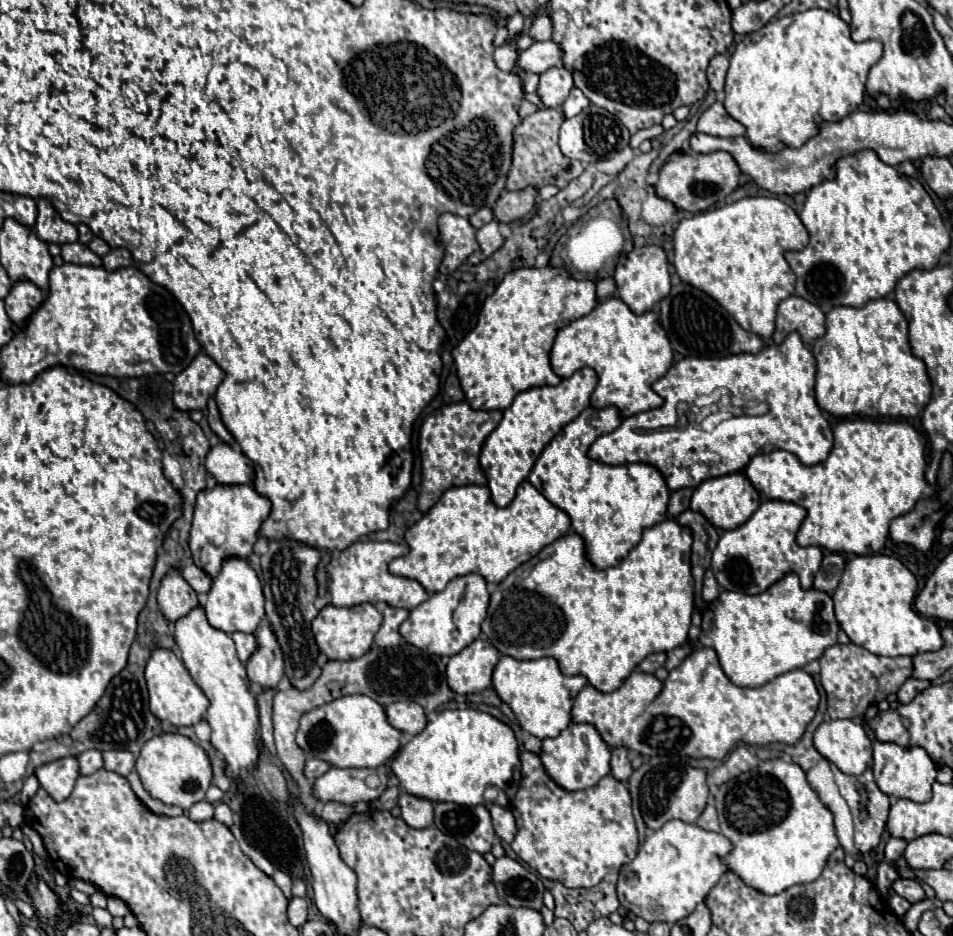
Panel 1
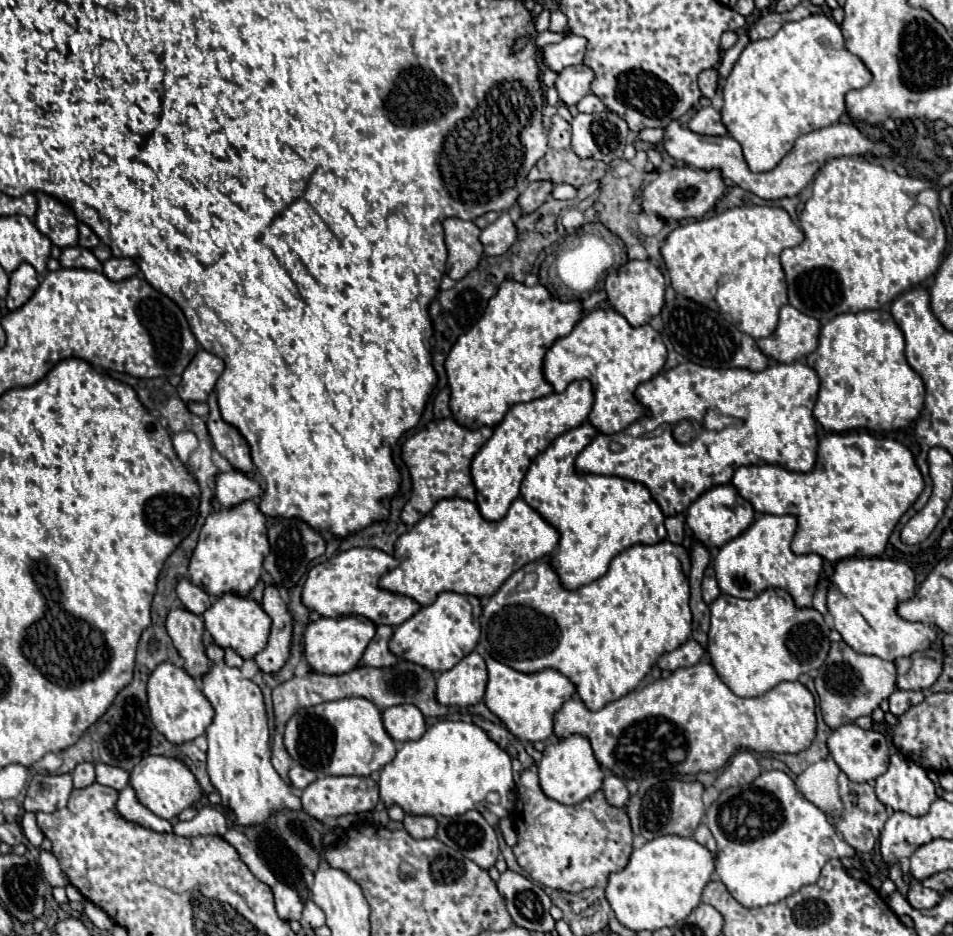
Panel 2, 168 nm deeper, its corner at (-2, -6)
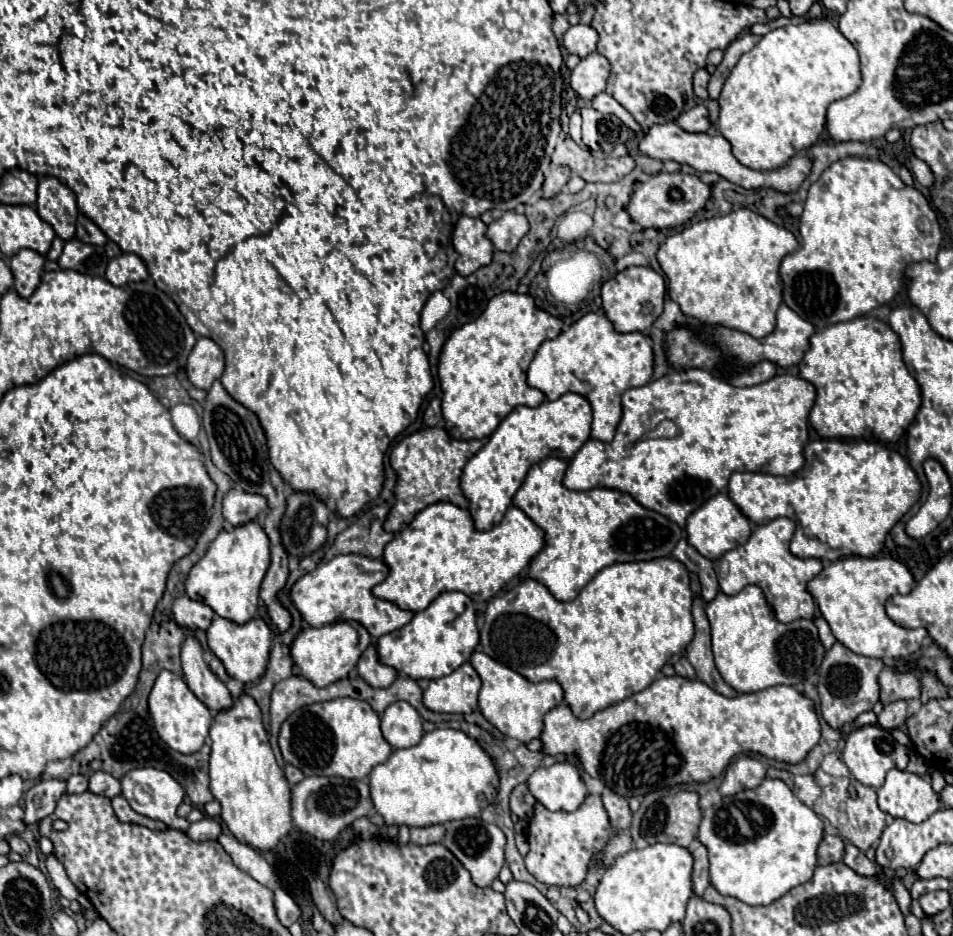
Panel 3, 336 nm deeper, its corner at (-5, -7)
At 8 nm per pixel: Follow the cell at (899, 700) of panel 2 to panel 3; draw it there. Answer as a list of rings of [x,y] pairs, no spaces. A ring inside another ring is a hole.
[[[898,700],[888,706],[878,714],[878,726],[884,730],[896,730],[906,722],[906,702]]]

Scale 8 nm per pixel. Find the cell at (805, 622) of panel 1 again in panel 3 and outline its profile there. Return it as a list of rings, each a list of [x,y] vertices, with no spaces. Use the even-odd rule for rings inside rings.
[[[746,586],[734,596],[718,592],[718,596],[704,606],[704,610],[710,622],[716,668],[724,682],[736,692],[758,692],[778,684],[794,686],[802,682],[802,670],[806,680],[818,672],[824,660],[826,652],[820,644],[814,622],[778,622],[774,610],[766,602],[758,586]]]

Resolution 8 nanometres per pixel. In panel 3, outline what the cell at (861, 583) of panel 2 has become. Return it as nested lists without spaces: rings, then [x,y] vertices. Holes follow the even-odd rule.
[[[852,556],[828,564],[816,578],[808,582],[808,592],[818,604],[818,610],[828,622],[836,640],[848,650],[870,658],[908,660],[914,652],[918,652],[922,640],[928,634],[924,628],[908,630],[894,624],[886,616],[884,604],[894,594],[908,594],[912,584],[914,578],[908,568],[894,558]]]

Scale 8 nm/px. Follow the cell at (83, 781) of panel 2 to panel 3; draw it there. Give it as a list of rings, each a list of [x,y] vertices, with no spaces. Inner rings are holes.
[[[74,774],[66,780],[66,792],[68,794],[82,794],[88,790],[88,778],[82,774]]]

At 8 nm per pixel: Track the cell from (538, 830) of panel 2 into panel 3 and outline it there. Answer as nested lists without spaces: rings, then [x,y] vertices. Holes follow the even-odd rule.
[[[586,796],[582,806],[574,812],[550,812],[542,804],[536,804],[526,834],[530,844],[530,852],[524,856],[526,870],[550,886],[578,886],[586,878],[592,856],[604,848],[612,834],[614,828],[610,826],[600,796]]]

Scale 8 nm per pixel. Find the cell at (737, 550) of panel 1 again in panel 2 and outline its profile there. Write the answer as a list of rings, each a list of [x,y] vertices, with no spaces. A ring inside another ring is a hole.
[[[759,515],[747,531],[725,543],[713,561],[721,591],[731,597],[753,599],[769,587],[781,587],[793,595],[797,607],[811,607],[811,599],[823,569],[823,559],[815,553],[795,555],[791,551],[789,545],[795,529],[795,515]]]

